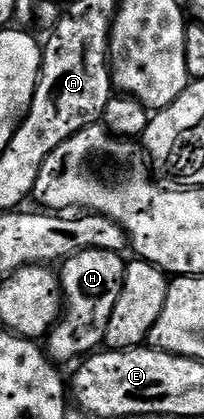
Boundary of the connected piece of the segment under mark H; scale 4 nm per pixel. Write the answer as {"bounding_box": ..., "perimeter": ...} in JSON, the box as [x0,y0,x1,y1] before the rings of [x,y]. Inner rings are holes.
{"bounding_box":[47,249,126,367],"perimeter":[[[92,249],[67,258],[60,266],[63,312],[47,338],[50,361],[65,367],[68,361],[84,359],[104,346],[107,323],[111,323],[111,311],[115,311],[115,303],[119,303],[119,291],[123,291],[126,264],[122,254]]]}

